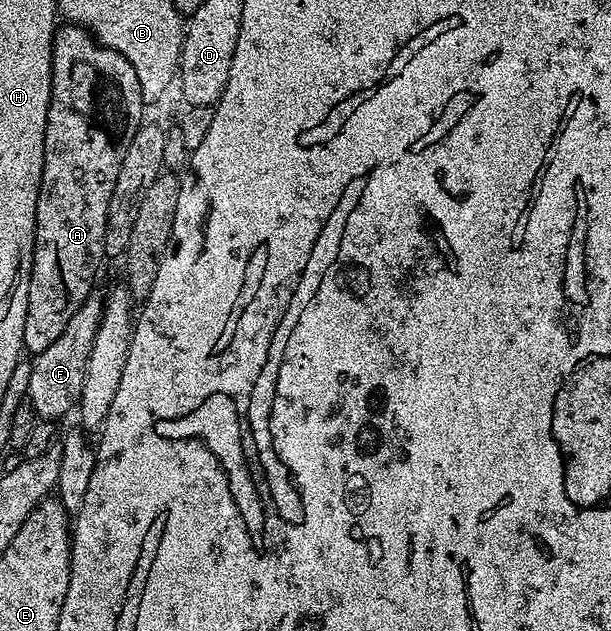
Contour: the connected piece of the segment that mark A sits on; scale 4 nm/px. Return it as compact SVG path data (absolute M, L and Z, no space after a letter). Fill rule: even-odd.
M66 22L57 29L54 85L46 123L46 161L38 191L34 265L28 286L28 314L22 339L27 353L37 354L48 350L48 346L52 346L52 342L64 334L64 326L72 322L72 316L95 291L94 275L106 256L105 228L109 203L112 202L124 156L132 145L133 136L144 123L142 107L142 82L128 58L99 43L81 24Z

